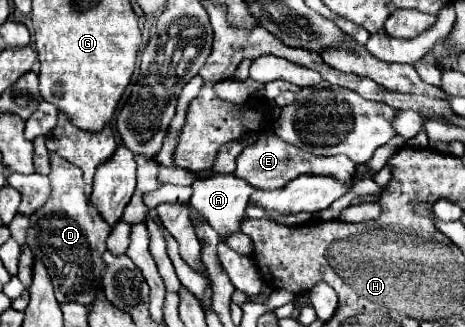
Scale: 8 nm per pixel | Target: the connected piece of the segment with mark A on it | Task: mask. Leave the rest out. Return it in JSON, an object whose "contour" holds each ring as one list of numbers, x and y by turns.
{"contour":[[233,173,229,175,213,175,207,179,195,179,191,185,191,205,207,219,207,223,223,237,227,233,239,231,239,221,243,221,241,215,245,215,245,207,249,203,249,193,255,191,257,187,251,187,245,179,235,177]]}

